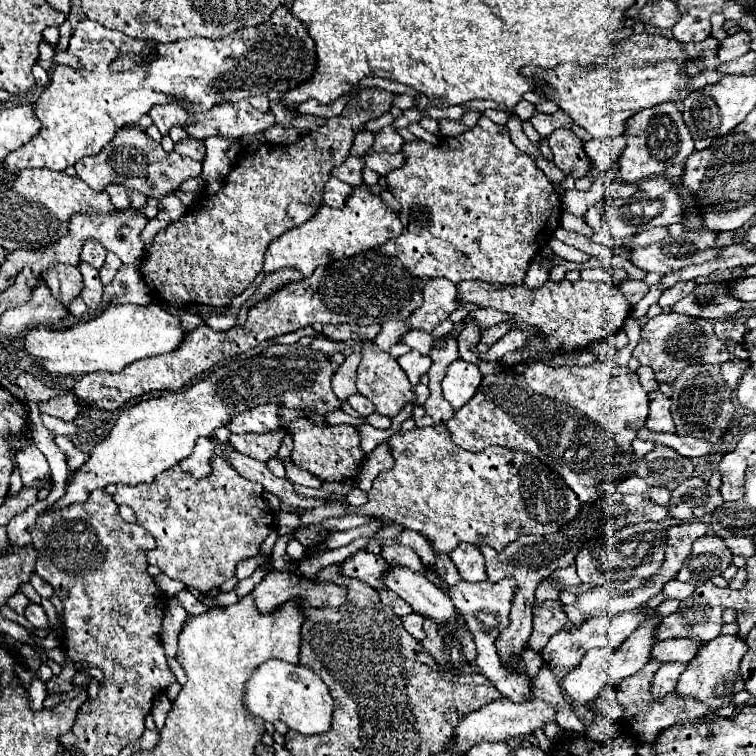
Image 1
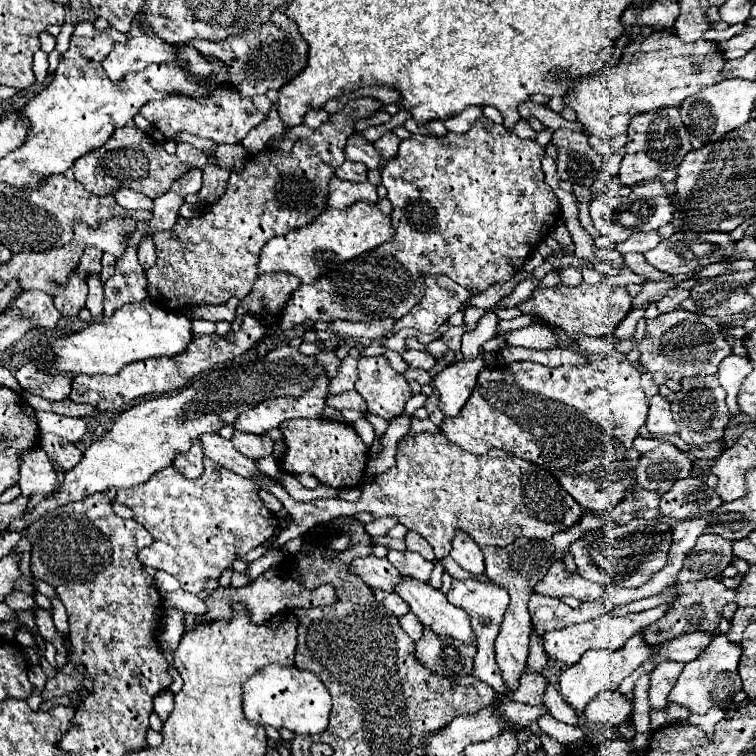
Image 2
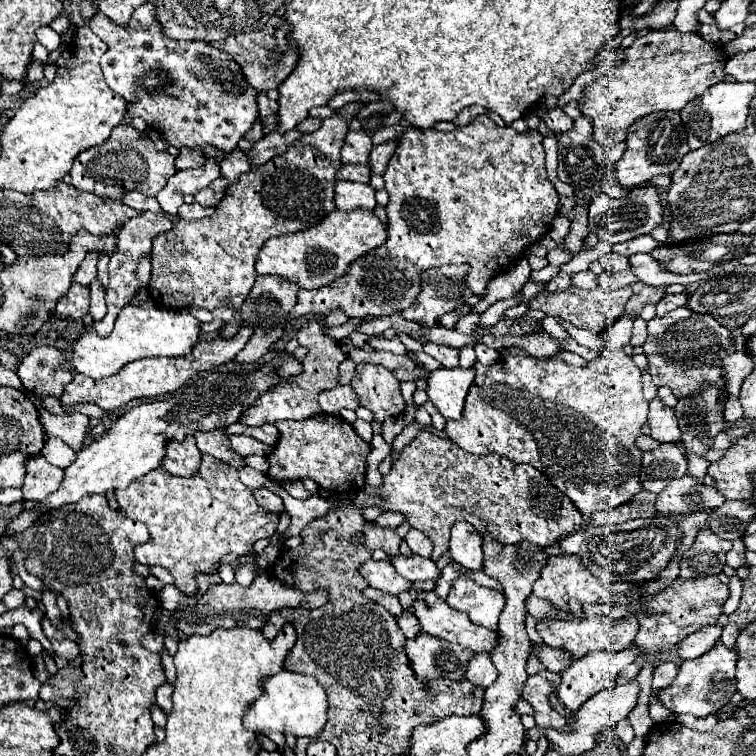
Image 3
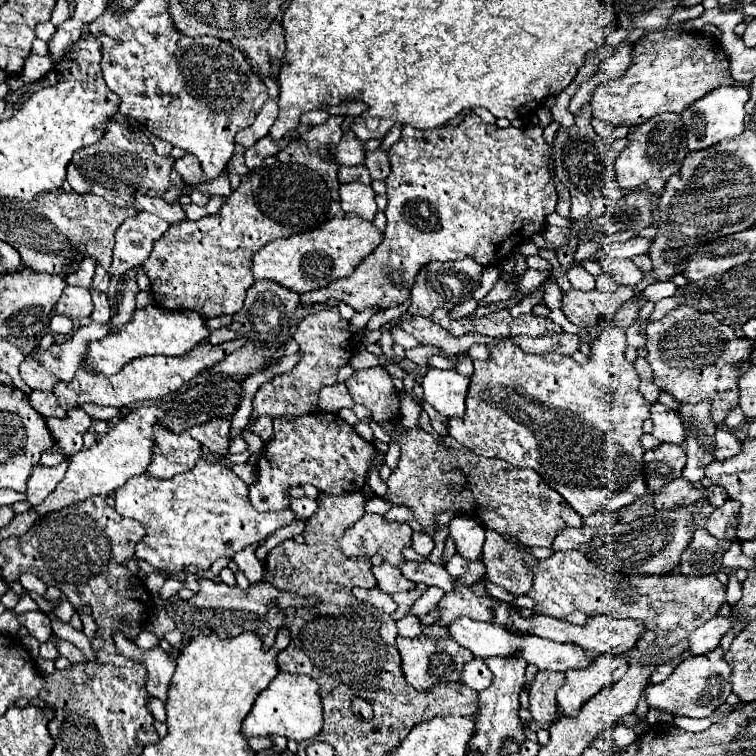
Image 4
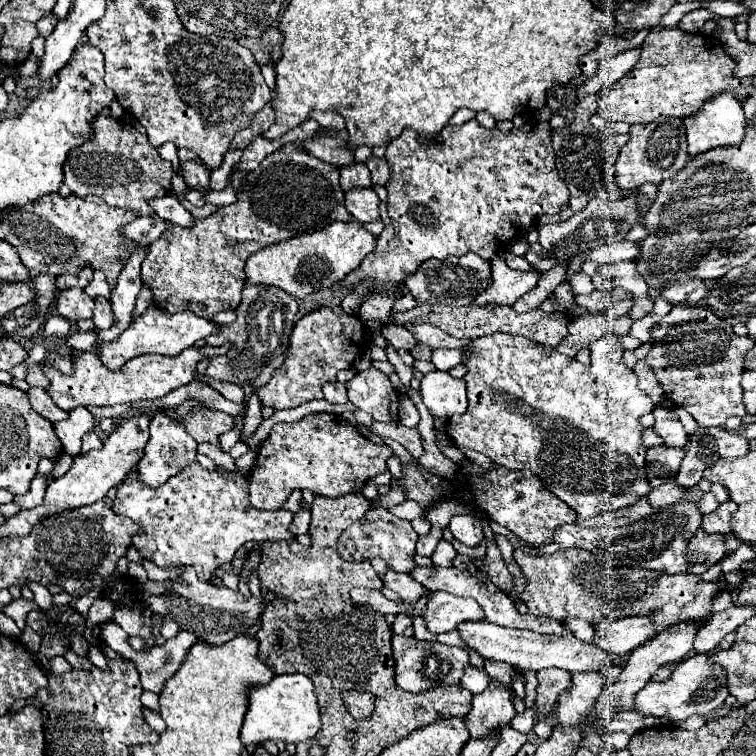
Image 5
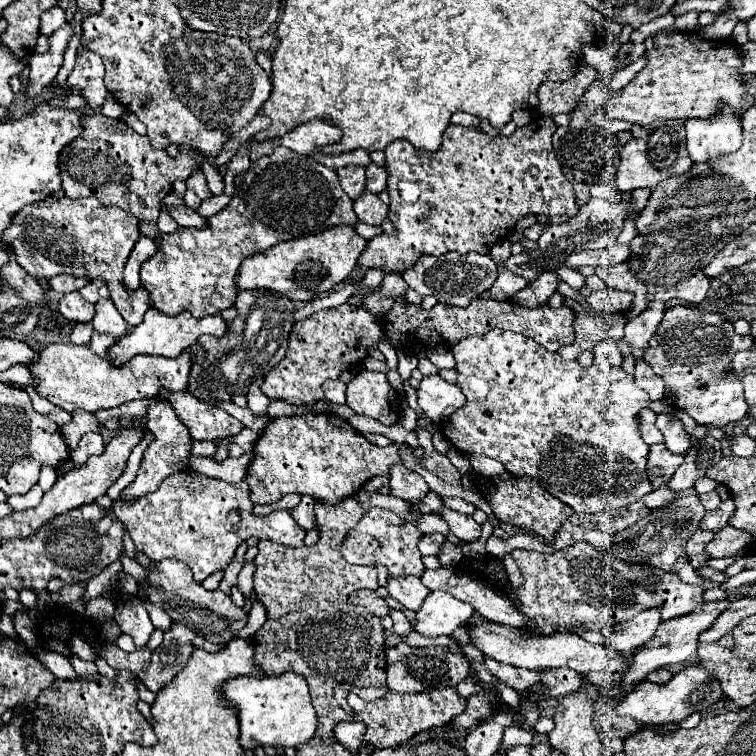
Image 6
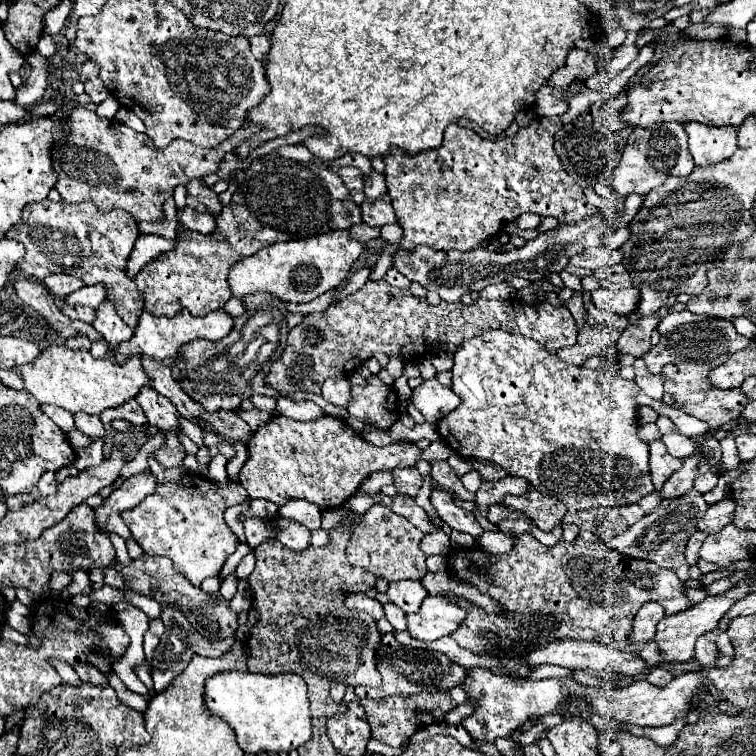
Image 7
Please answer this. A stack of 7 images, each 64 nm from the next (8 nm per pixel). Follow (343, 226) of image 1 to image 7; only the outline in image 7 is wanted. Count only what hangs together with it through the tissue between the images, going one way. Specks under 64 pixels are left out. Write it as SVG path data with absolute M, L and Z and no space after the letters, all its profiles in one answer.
M348 230L328 232L306 240L290 240L262 248L250 258L242 258L230 268L228 284L236 298L266 292L284 302L310 302L326 290L340 286L350 274L352 264L362 254L362 244L348 238Z

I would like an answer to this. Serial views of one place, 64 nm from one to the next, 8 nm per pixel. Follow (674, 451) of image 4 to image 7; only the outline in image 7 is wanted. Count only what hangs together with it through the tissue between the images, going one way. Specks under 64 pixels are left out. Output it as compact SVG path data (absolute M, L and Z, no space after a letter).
M654 440L648 446L650 446L650 476L652 476L656 490L660 490L664 486L664 482L682 466L682 460L668 456L668 452L660 440Z

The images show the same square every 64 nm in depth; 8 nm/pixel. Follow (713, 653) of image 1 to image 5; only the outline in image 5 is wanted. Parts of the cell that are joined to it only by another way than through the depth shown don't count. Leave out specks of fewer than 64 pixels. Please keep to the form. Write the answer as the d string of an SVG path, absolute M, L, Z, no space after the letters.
M694 654L692 658L682 662L666 682L648 682L634 696L634 712L642 716L680 722L692 714L700 714L700 716L710 714L726 700L726 696L728 696L728 690L724 688L724 670L716 664L710 664L708 656Z

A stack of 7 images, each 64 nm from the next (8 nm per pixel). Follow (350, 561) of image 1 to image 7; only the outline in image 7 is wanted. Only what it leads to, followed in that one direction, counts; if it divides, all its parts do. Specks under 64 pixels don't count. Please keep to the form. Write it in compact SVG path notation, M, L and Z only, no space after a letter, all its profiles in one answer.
M406 580L400 584L390 584L386 596L390 598L390 602L394 602L404 612L416 612L416 608L420 608L420 604L428 596L428 592L424 590L424 586L420 582Z

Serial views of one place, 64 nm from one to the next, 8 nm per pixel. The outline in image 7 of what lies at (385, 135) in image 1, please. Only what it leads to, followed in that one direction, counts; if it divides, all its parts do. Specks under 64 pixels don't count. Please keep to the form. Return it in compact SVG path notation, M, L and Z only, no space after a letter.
M372 172L370 176L366 176L366 180L364 180L364 194L366 194L366 200L376 202L376 200L382 198L384 192L386 192L386 184L384 184L384 176L382 176L382 174Z

